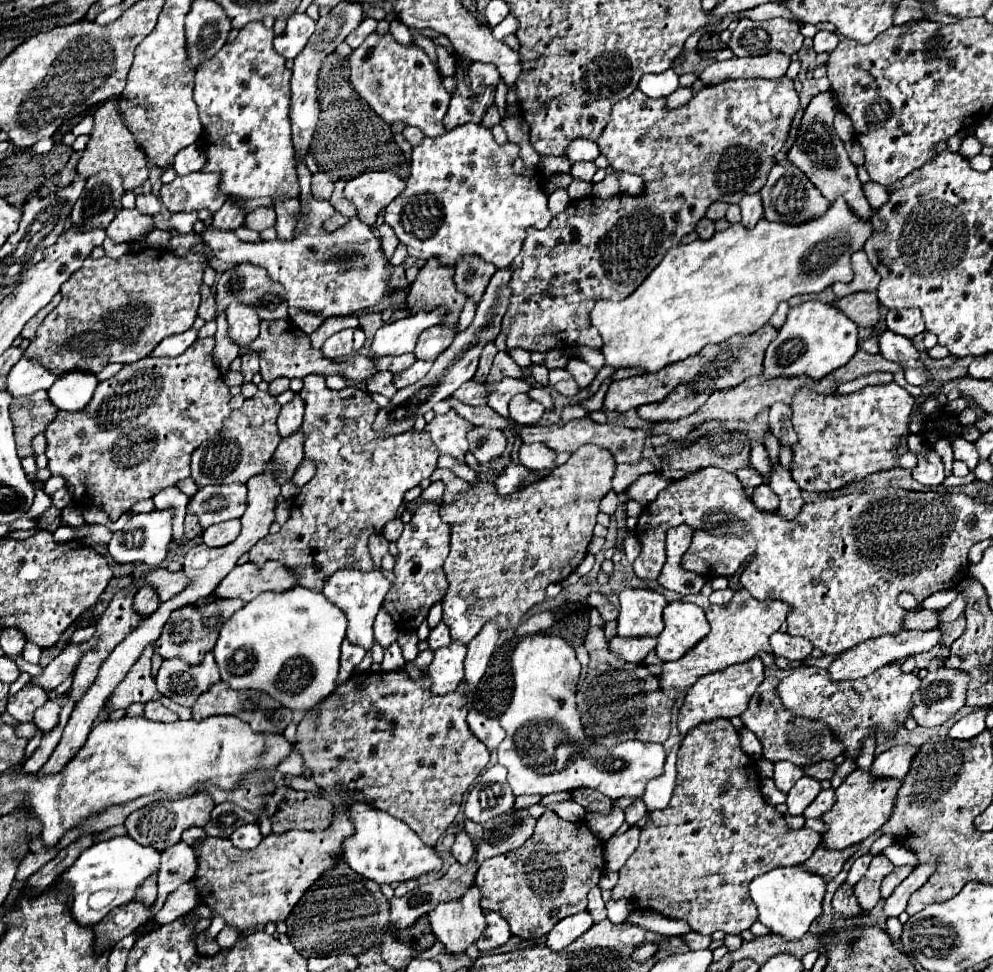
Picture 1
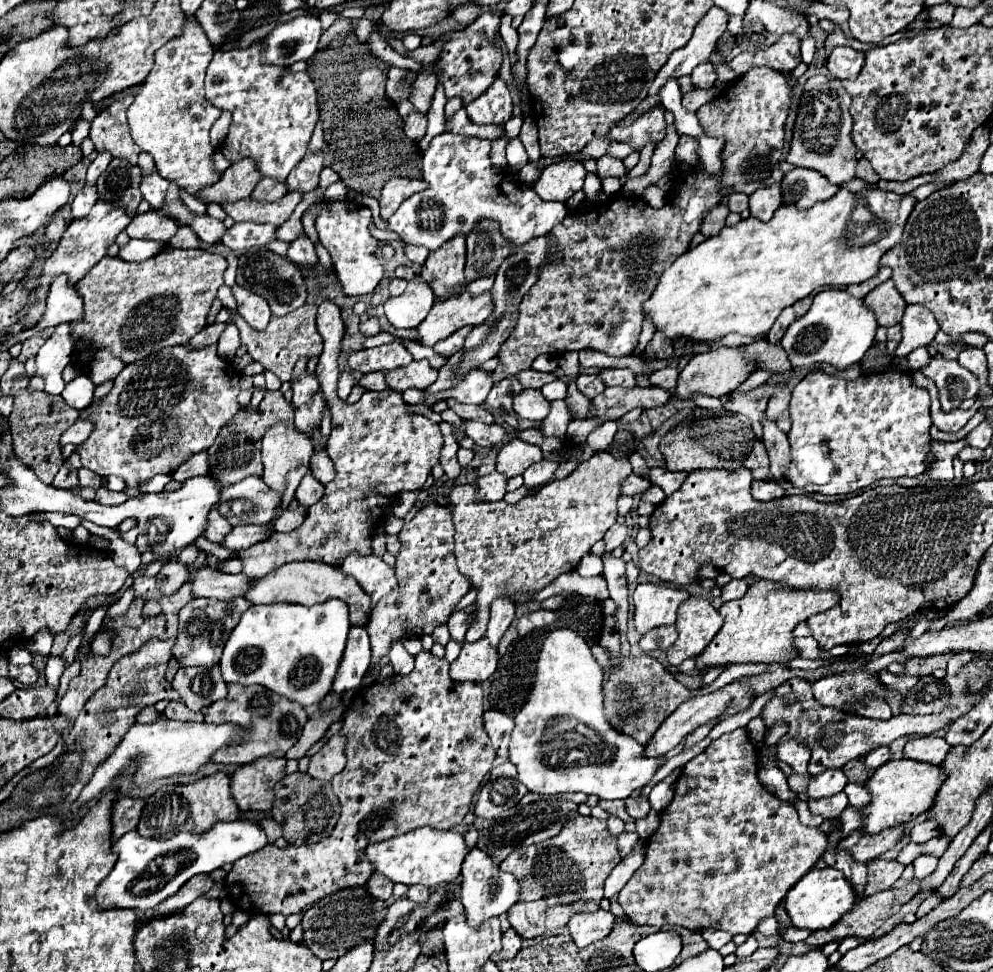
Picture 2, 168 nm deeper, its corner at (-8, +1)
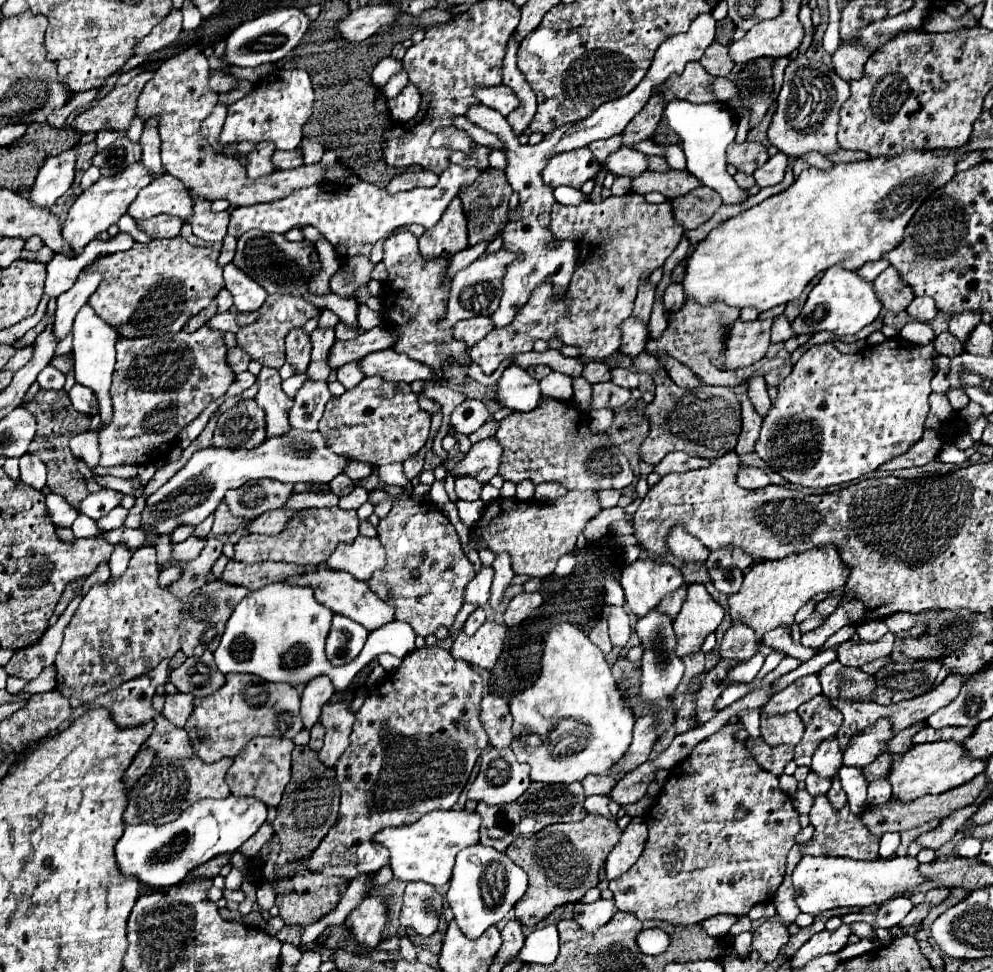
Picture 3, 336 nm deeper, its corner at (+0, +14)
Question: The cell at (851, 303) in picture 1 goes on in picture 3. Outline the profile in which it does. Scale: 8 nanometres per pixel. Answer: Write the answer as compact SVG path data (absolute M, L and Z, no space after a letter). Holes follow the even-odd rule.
M888 266L876 280L874 280L876 294L884 306L884 310L900 312L904 310L916 296L908 284L898 276L898 270L894 266Z

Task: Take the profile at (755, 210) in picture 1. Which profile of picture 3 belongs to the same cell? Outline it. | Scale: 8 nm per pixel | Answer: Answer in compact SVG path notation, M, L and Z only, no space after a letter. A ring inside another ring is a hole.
M782 152L770 156L770 160L766 164L762 164L762 168L758 168L754 172L756 184L760 188L766 188L766 186L774 186L774 184L782 182L784 172L786 172L786 166L788 166L788 158Z

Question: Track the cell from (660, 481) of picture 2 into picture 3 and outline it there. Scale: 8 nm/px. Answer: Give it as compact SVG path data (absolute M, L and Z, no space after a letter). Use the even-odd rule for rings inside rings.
M670 452L660 464L654 466L654 472L660 476L666 476L670 472L688 472L688 470L698 470L698 468L708 468L712 462L706 458L694 458L684 452Z

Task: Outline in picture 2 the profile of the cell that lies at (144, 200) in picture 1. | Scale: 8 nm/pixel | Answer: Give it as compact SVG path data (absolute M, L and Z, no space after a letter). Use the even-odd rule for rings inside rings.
M156 169L142 179L142 185L140 185L140 191L142 191L142 197L150 203L152 209L160 209L166 201L166 191L168 191L168 181L164 177L160 177L156 173Z

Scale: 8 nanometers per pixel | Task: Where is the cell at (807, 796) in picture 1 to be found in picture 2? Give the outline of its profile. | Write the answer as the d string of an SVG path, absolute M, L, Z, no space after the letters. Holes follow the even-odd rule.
M826 769L820 775L814 775L810 779L810 785L806 789L808 799L822 799L822 797L832 797L840 793L846 787L846 777L842 769Z

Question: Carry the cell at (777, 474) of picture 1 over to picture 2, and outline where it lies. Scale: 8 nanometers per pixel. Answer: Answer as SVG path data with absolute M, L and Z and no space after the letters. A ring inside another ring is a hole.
M766 417L762 419L764 425L764 437L762 443L768 451L770 459L770 473L778 483L786 483L786 465L790 465L790 443L784 431L778 429L776 423L768 421Z

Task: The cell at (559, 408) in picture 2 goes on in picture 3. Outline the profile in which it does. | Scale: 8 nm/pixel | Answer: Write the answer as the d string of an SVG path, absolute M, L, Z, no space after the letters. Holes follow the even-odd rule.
M542 398L532 412L506 416L494 434L504 450L498 474L512 484L524 480L534 484L558 482L566 490L624 490L630 486L634 474L626 456L610 442L608 432L592 432L590 424L578 418L578 412L580 408L568 402Z

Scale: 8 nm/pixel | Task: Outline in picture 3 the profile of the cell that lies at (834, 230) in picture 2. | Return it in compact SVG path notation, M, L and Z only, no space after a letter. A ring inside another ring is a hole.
M968 144L940 156L932 150L906 150L896 158L868 156L864 160L832 164L828 170L818 170L814 166L804 170L788 190L716 226L708 238L698 244L696 252L686 260L686 276L682 282L686 298L694 298L700 304L708 304L708 300L714 298L716 302L724 300L736 308L756 306L764 312L796 300L818 274L826 272L836 262L844 262L848 270L858 270L866 262L882 258L904 240L906 224L912 220L922 200L954 178L958 158L964 152L968 152Z

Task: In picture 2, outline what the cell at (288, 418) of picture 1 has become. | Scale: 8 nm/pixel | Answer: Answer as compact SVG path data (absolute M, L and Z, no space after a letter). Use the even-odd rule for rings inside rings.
M302 373L302 375L296 379L296 383L292 385L294 397L292 397L292 403L290 403L290 405L292 405L294 409L302 407L306 401L310 401L310 399L314 397L314 393L318 393L318 389L320 389L320 385L318 385L314 373Z

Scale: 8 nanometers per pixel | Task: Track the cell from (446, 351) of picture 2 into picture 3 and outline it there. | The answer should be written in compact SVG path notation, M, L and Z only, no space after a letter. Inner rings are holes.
M476 316L476 318L470 318L470 320L460 320L454 326L454 338L464 340L468 346L474 346L492 328L494 328L494 324L490 324L490 318L484 318L484 316Z

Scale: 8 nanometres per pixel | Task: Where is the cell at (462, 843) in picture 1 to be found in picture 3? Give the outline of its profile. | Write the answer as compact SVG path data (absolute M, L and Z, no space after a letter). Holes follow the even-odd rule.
M482 844L470 846L460 850L454 864L454 874L450 880L448 890L448 904L454 912L454 920L460 926L460 930L470 938L476 940L482 936L490 926L504 920L504 916L516 906L516 902L524 896L528 888L528 876L526 872L516 866L508 856L504 856L504 884L498 882L498 868L502 864L502 852L494 848L486 848Z

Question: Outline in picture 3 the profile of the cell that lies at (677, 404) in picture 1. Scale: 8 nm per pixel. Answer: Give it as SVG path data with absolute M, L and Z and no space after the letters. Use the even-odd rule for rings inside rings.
M774 318L744 322L738 320L726 338L724 364L730 370L742 370L758 364L770 346L770 328Z

